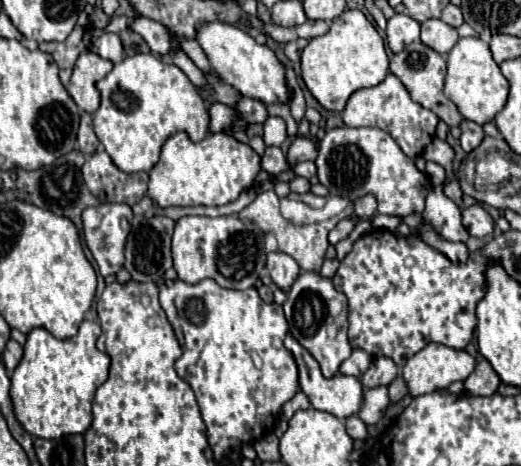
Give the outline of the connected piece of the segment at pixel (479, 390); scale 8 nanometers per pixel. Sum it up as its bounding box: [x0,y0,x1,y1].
[464,360,500,396]

